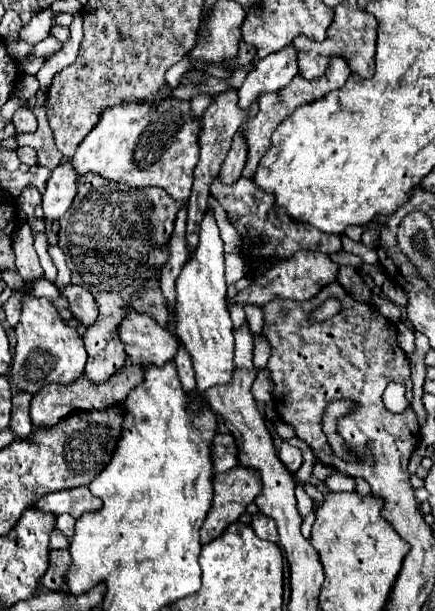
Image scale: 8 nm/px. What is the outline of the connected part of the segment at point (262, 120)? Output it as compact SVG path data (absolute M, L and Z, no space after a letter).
M331 56L331 64L329 64L329 68L327 68L327 72L325 72L323 76L319 76L319 78L315 78L315 80L305 80L301 74L297 74L297 76L291 80L291 84L287 84L287 86L281 88L279 92L261 94L261 96L259 96L259 112L257 112L255 116L251 116L251 118L243 124L243 128L241 128L241 132L243 132L245 138L247 138L247 146L249 146L247 166L249 166L251 170L257 168L261 156L263 156L263 154L267 152L267 148L271 146L271 134L275 132L275 128L277 128L287 116L291 116L291 114L295 112L297 106L309 104L309 102L313 102L313 100L325 96L325 94L331 92L331 90L343 88L343 84L347 82L349 74L351 74L349 64L347 64L341 56Z

